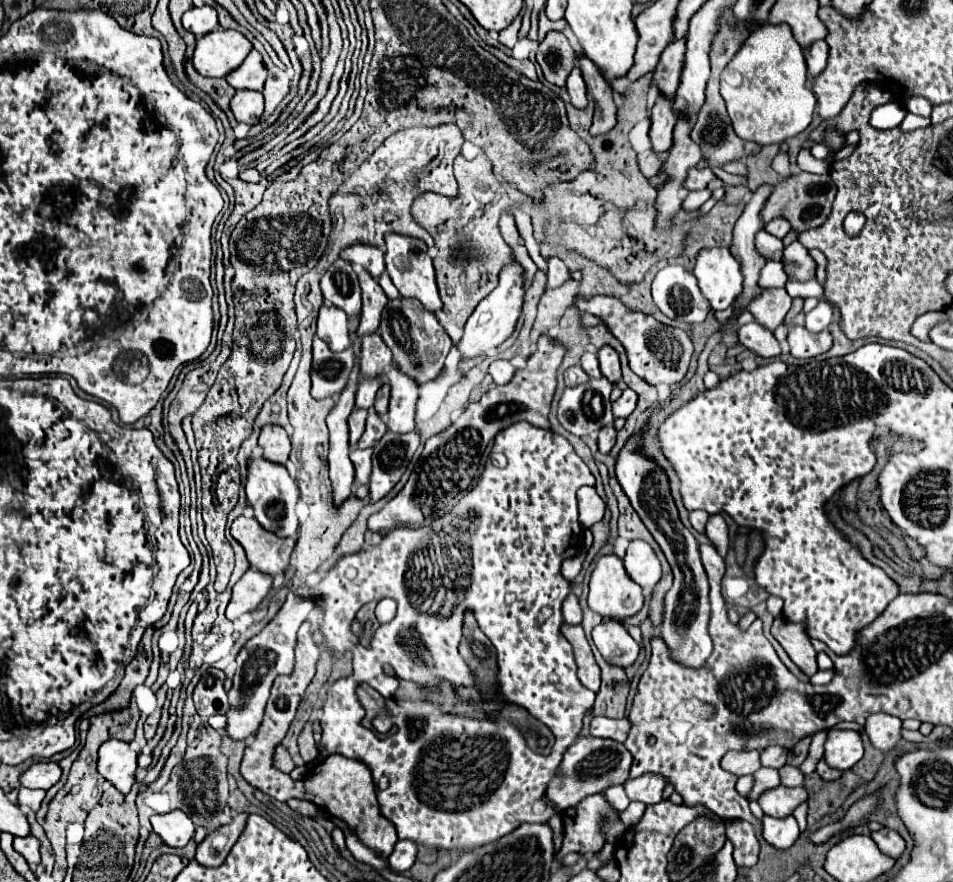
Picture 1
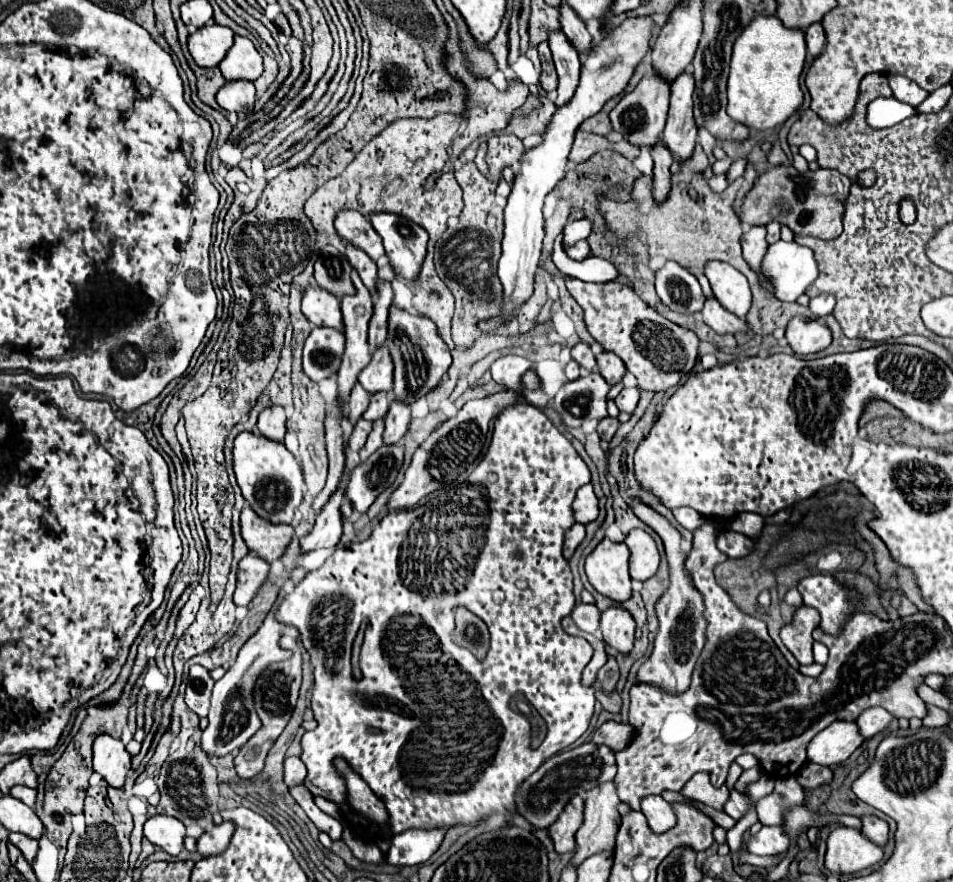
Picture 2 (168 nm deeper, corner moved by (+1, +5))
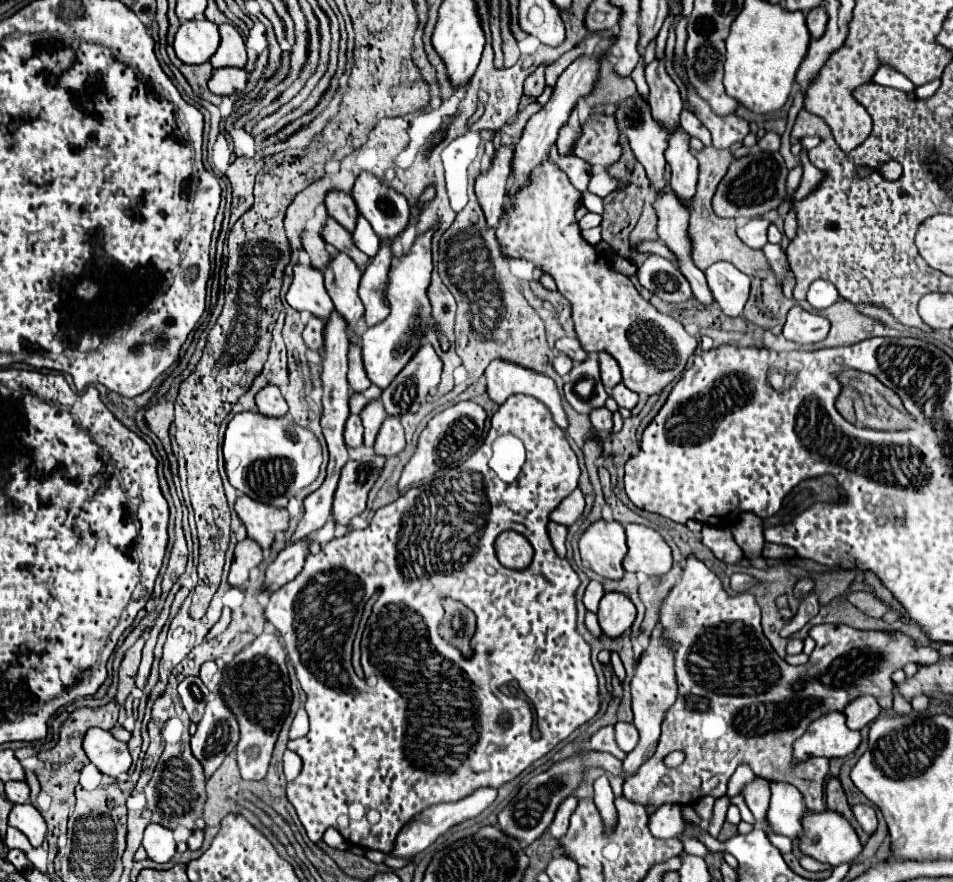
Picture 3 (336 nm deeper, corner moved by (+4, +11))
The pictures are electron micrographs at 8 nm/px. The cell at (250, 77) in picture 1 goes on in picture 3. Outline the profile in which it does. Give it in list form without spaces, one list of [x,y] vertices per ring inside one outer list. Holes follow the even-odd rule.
[[[228,23],[220,25],[220,47],[218,51],[212,55],[210,63],[214,65],[214,69],[222,69],[222,67],[246,67],[248,55],[246,55],[246,45],[242,35]]]

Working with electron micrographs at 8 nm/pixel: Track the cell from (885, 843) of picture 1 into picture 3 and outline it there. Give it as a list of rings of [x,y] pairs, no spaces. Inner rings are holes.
[[[854,805],[852,811],[854,811],[854,817],[856,817],[856,821],[860,823],[862,831],[874,835],[874,833],[876,833],[876,827],[878,827],[876,811],[874,811],[870,805]]]

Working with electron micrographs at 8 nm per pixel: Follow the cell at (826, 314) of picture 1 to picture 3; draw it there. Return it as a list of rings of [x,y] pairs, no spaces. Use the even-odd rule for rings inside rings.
[[[818,279],[810,285],[808,289],[808,303],[814,307],[814,309],[826,309],[830,305],[834,305],[836,301],[840,299],[836,287],[830,283],[830,281],[824,281],[824,279]]]

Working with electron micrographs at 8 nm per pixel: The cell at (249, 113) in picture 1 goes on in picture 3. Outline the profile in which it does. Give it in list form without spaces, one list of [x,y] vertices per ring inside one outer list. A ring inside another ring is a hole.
[[[224,67],[224,69],[216,69],[212,79],[208,81],[208,89],[214,95],[226,97],[226,95],[234,95],[234,93],[242,93],[246,89],[248,83],[248,75],[244,69],[236,69],[236,67]]]

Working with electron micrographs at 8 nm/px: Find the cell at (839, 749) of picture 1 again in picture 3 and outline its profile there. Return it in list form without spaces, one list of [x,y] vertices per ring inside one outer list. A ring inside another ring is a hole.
[[[828,713],[816,719],[794,743],[794,757],[846,757],[860,745],[860,733],[846,727],[844,713]]]

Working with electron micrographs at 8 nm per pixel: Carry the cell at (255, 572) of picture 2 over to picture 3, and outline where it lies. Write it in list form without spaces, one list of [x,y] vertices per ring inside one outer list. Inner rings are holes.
[[[244,539],[236,545],[234,551],[234,561],[230,567],[230,575],[228,575],[228,583],[232,587],[244,587],[244,583],[250,577],[250,569],[258,567],[262,563],[262,549],[260,545],[256,545],[256,541]]]

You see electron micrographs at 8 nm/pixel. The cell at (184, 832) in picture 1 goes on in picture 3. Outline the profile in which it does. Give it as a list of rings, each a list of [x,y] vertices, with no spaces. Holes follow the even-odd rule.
[[[152,823],[144,831],[144,841],[142,847],[146,849],[148,857],[154,859],[156,863],[166,863],[174,853],[176,853],[176,841],[174,841],[174,831]]]

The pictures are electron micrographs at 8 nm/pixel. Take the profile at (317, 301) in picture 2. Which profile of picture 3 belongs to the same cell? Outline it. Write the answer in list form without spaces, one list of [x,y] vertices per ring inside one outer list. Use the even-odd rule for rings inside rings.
[[[304,265],[294,267],[294,279],[286,299],[290,307],[294,307],[296,311],[308,311],[320,319],[328,319],[328,313],[334,311],[332,299],[324,289],[322,271],[312,267]]]

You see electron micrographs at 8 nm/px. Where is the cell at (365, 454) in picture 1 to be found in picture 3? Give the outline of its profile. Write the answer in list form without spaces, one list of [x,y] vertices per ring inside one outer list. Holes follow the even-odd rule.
[[[380,401],[368,403],[364,407],[364,411],[360,413],[360,419],[364,423],[364,447],[366,449],[370,449],[374,445],[378,429],[386,417],[388,417],[388,413],[384,413],[384,405]]]

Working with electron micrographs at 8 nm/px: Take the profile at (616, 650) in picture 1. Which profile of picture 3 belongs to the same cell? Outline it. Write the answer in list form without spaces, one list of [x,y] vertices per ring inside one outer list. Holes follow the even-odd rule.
[[[606,593],[598,607],[598,619],[604,635],[616,639],[632,627],[636,619],[636,607],[622,593]]]

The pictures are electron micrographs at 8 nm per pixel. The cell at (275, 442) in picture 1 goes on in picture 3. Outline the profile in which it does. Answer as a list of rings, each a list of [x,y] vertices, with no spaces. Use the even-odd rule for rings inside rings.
[[[266,385],[256,395],[256,405],[258,405],[258,411],[266,417],[284,417],[288,411],[288,405],[280,395],[280,389],[274,385]]]

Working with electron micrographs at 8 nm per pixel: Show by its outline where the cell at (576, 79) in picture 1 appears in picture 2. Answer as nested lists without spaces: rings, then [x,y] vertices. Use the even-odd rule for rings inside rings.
[[[549,31],[547,43],[553,51],[553,61],[557,69],[557,97],[555,105],[561,107],[571,99],[571,91],[575,91],[575,83],[579,83],[579,55],[577,49],[569,43],[569,39],[563,35],[563,31]]]

